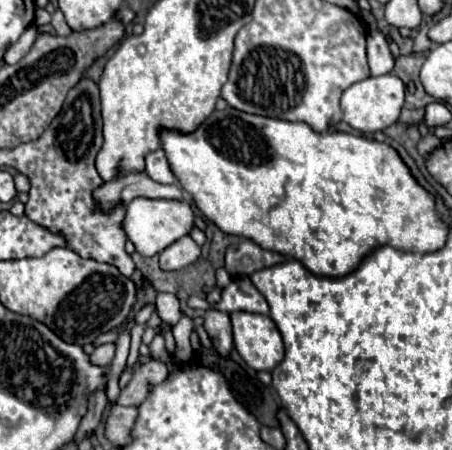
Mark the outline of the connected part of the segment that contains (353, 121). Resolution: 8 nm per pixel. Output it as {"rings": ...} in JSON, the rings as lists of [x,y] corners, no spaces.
{"rings":[[[391,73],[381,75],[381,77],[367,77],[365,81],[359,81],[359,83],[351,85],[349,89],[345,89],[345,93],[341,95],[343,121],[361,133],[383,131],[389,125],[397,123],[403,101],[405,101],[405,85],[399,77],[395,77]]]}

